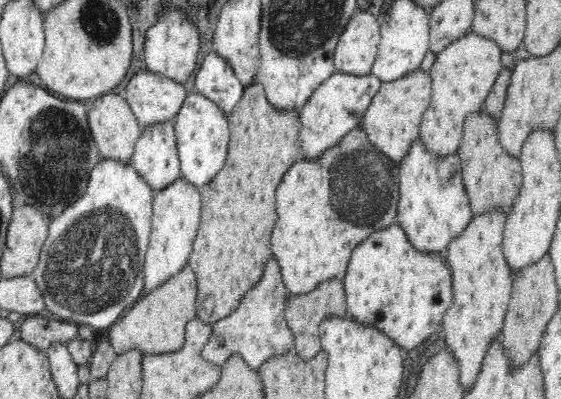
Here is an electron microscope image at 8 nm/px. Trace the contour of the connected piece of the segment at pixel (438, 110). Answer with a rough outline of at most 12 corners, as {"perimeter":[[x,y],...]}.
{"perimeter":[[472,32],[431,66],[419,139],[455,154],[469,114],[502,69],[494,40]]}

